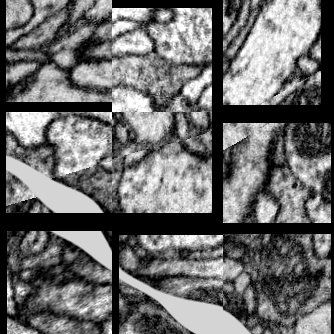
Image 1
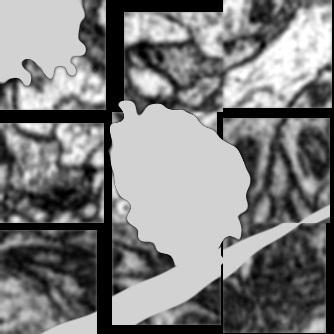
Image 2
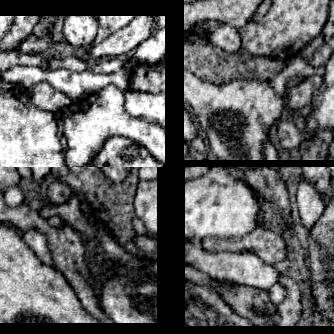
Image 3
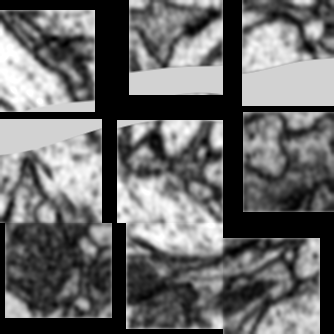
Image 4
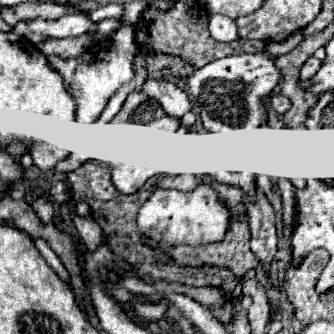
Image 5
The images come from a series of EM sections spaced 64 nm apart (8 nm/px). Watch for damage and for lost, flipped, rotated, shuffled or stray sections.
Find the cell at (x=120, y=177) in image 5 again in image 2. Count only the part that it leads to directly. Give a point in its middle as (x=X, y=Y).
(x=78, y=142)

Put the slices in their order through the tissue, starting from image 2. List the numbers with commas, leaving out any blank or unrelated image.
2, 4, 1, 3, 5

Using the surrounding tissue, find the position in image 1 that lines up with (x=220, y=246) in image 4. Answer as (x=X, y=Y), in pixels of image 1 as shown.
(x=147, y=241)

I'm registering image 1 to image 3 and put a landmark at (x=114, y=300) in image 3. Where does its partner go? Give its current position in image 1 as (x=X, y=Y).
(x=107, y=324)

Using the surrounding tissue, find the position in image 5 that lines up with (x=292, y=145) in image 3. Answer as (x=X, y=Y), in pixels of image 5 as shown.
(x=279, y=111)

